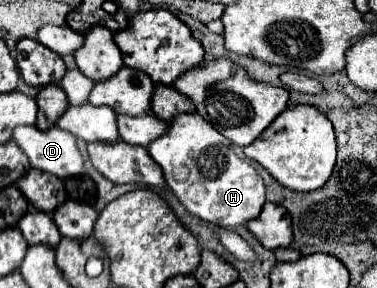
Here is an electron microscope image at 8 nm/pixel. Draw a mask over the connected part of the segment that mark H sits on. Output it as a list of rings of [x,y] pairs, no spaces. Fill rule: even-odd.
[[[179,115],[171,121],[169,133],[153,141],[147,151],[163,169],[171,191],[195,217],[221,227],[241,227],[259,217],[265,205],[265,185],[259,173],[245,159],[239,159],[231,141],[201,115]]]

